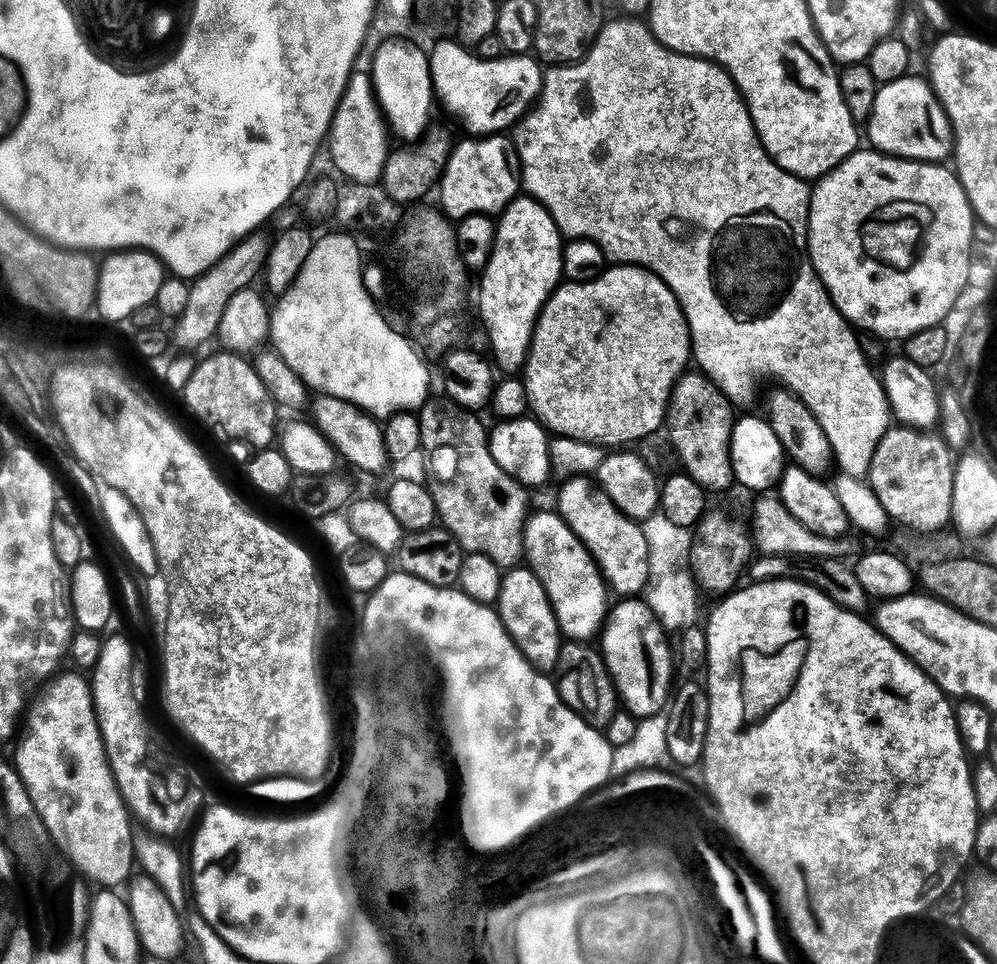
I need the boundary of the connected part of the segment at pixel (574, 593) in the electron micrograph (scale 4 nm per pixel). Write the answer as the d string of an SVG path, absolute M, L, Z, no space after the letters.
M555 511L540 512L531 517L524 525L524 556L527 567L542 582L546 594L552 603L552 609L556 615L556 621L561 633L572 640L592 640L601 635L605 621L610 613L610 589L601 573L600 567L596 565L592 555L586 550L586 546L578 537L572 533L570 526Z

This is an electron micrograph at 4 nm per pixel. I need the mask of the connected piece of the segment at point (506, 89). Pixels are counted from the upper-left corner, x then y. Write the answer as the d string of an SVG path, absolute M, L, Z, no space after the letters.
M471 51L464 56L464 116L459 123L473 137L495 136L515 129L532 111L544 89L545 69L531 55L508 54L503 58L479 60Z

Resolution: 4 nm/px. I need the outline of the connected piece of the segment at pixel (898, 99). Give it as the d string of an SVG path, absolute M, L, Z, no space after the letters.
M907 76L881 87L875 99L874 114L866 125L871 147L887 156L916 163L945 163L955 149L955 133L943 104L923 77Z

